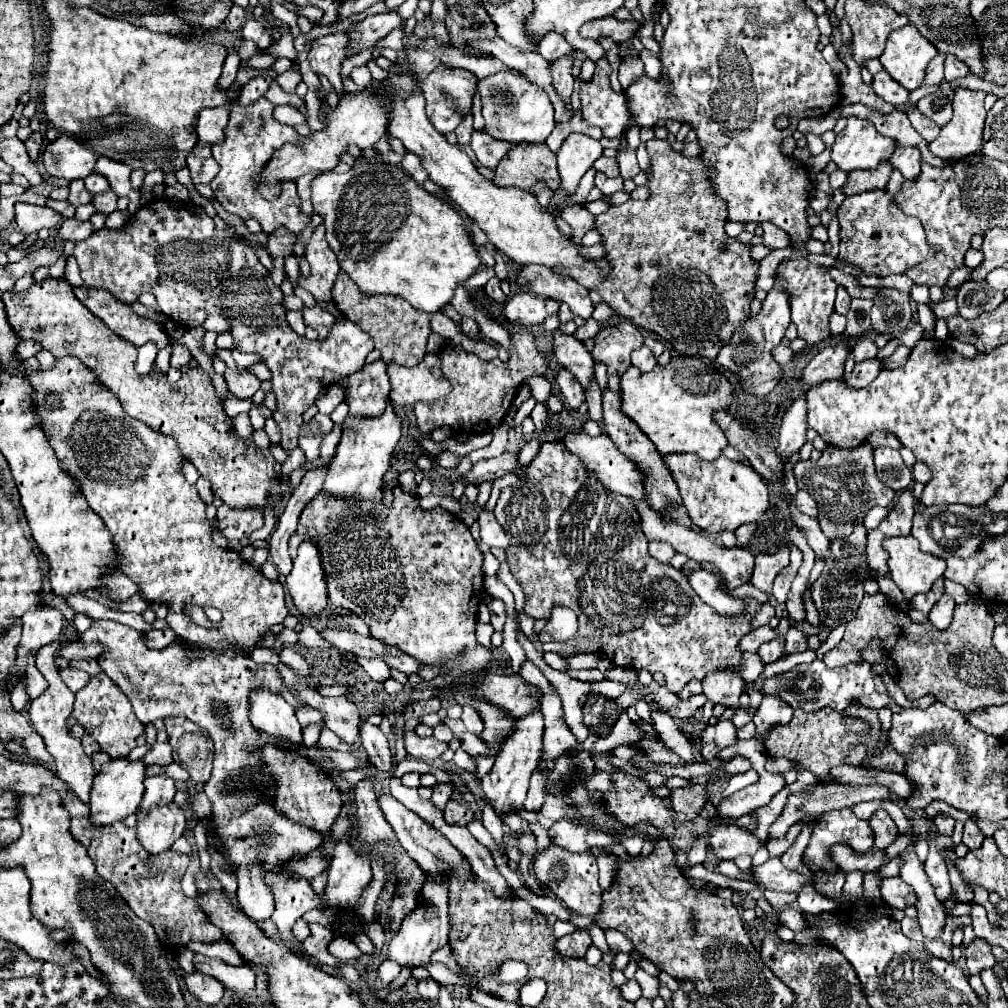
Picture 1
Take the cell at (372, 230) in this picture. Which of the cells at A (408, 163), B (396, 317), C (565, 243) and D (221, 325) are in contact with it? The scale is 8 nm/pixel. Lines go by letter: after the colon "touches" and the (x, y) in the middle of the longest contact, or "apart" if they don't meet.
A: touches (410, 176)
B: touches (382, 293)
C: touches (463, 214)
D: apart

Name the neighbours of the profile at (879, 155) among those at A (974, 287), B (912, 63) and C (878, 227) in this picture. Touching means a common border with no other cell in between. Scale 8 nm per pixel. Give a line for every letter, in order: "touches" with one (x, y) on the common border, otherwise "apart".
A: apart
B: apart
C: apart

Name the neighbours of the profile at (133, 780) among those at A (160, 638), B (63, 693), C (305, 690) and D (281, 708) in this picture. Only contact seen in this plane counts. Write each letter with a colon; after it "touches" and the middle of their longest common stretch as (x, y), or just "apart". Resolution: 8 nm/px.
A: apart
B: touches (91, 788)
C: apart
D: apart

